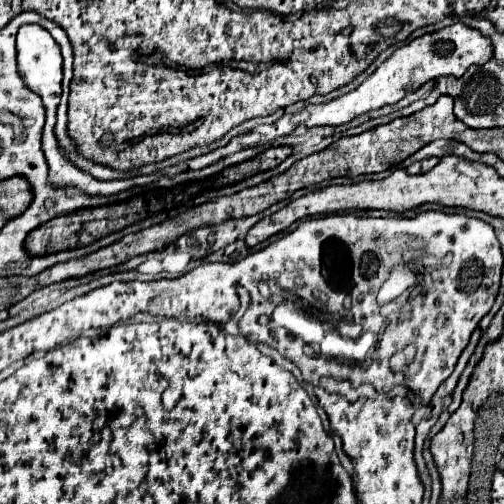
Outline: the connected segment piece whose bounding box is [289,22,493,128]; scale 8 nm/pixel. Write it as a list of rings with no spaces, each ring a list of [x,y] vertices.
[[[461,22],[447,26],[439,32],[425,34],[421,38],[415,38],[413,42],[401,46],[393,52],[389,60],[385,60],[357,90],[343,94],[327,104],[309,104],[305,110],[289,116],[289,126],[305,124],[307,128],[313,126],[339,126],[351,122],[355,116],[365,114],[369,110],[377,110],[385,104],[397,104],[401,98],[405,98],[407,92],[419,90],[425,82],[439,78],[439,76],[463,76],[469,66],[477,64],[483,66],[493,56],[493,44],[487,36],[483,36],[479,30],[465,26]]]

